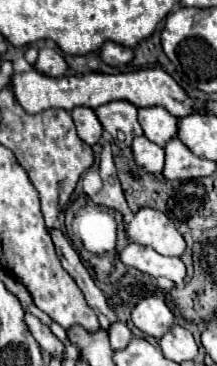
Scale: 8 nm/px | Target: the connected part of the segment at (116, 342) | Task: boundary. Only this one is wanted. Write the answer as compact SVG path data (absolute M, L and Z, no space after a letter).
M117 322L117 324L113 324L109 328L109 340L111 340L111 348L113 350L125 348L125 344L129 344L129 340L133 340L133 332L125 324Z

